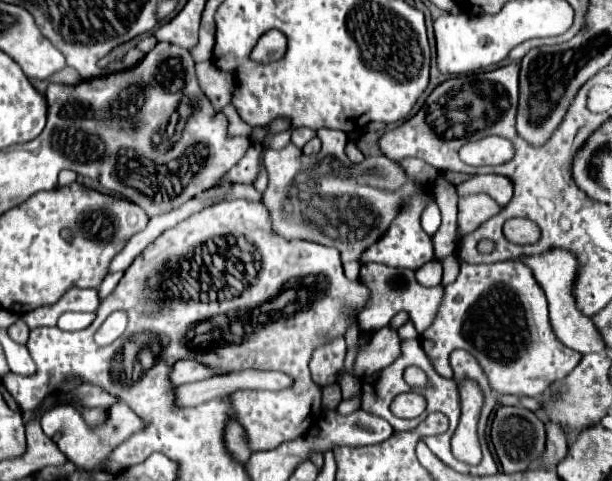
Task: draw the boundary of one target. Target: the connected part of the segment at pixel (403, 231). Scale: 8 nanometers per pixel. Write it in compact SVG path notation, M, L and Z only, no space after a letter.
M433 195L414 196L403 207L403 212L397 216L397 222L393 222L379 242L375 242L367 252L363 254L365 262L379 262L379 264L389 264L389 266L399 266L399 268L421 268L423 264L429 262L431 258L431 236L427 236L421 228L420 217L427 200L435 199Z

